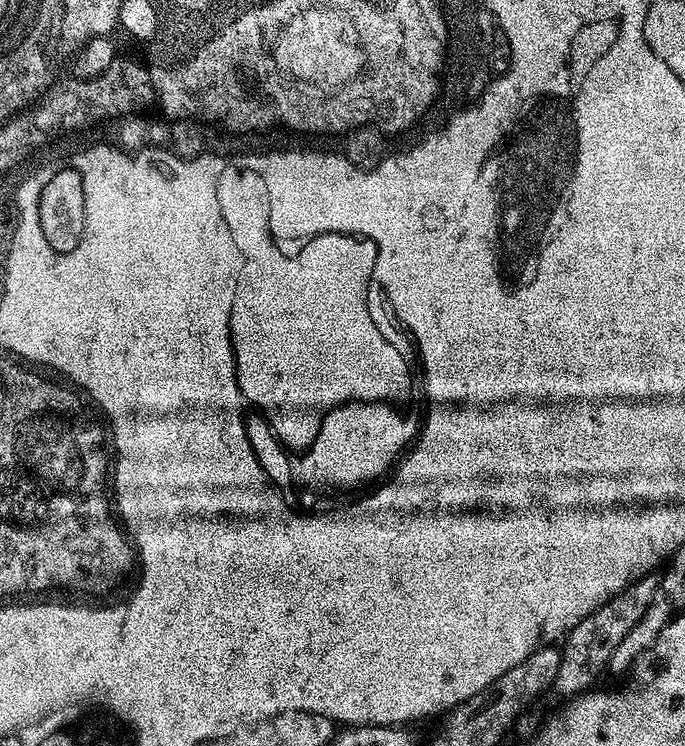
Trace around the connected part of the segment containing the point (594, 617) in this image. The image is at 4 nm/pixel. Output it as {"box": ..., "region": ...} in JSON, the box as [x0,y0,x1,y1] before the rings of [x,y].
{"box":[552,575,658,698],"region":[[[655,575],[641,576],[632,581],[627,588],[614,594],[598,610],[594,610],[578,626],[574,626],[568,635],[563,637],[560,648],[560,661],[558,662],[558,678],[554,678],[552,688],[560,698],[582,696],[593,687],[592,684],[603,672],[606,672],[610,658],[618,647],[618,642],[638,626],[642,614],[652,605],[658,595],[658,580]]]}

